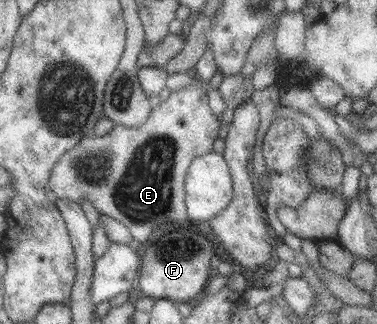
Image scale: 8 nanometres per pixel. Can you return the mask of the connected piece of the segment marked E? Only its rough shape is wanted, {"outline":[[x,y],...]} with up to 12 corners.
{"outline":[[197,83],[145,125],[82,140],[54,168],[136,245],[189,220],[187,177],[221,120]]}

